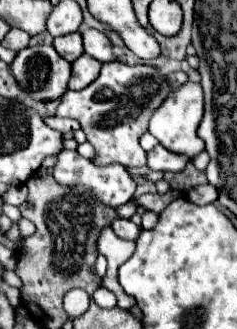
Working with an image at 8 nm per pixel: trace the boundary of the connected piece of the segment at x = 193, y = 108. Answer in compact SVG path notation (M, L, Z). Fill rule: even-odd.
M186 81L176 91L172 91L170 97L166 97L166 101L162 101L162 105L154 111L154 117L150 117L148 131L172 153L182 153L182 155L188 155L192 159L204 149L204 141L196 133L196 129L202 121L202 113L204 113L202 87L198 83Z

